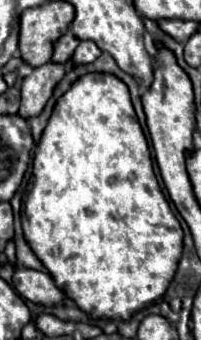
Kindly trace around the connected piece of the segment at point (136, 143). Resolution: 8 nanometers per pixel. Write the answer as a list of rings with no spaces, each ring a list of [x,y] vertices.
[[[85,74],[57,100],[57,106],[53,108],[53,114],[43,130],[37,150],[35,150],[31,188],[25,198],[25,214],[27,214],[27,218],[23,218],[23,234],[25,234],[29,248],[41,260],[41,264],[49,270],[53,282],[63,290],[63,294],[67,298],[71,298],[77,304],[77,308],[81,312],[85,312],[91,320],[101,320],[101,318],[129,320],[143,308],[151,306],[153,302],[159,302],[163,298],[169,282],[175,276],[175,270],[177,270],[177,264],[179,264],[179,258],[183,252],[183,230],[181,230],[179,220],[171,212],[167,198],[163,196],[163,192],[159,188],[159,182],[155,178],[153,164],[151,164],[151,152],[149,152],[147,138],[145,138],[143,128],[135,116],[135,110],[133,110],[131,98],[129,98],[129,90],[117,76],[113,76],[113,74]]]

